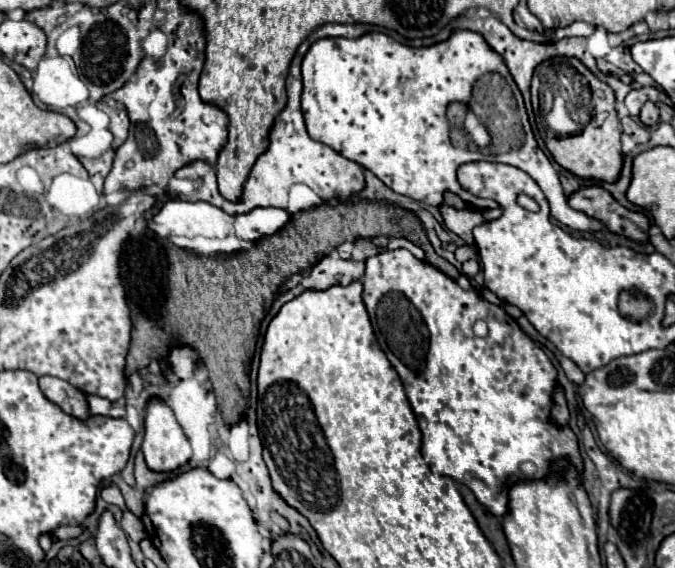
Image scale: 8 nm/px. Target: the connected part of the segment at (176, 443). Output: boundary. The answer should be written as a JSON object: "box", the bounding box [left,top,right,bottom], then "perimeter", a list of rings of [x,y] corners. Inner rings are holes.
{"box":[141,398,191,472],"perimeter":[[[153,398],[147,404],[145,438],[141,452],[147,468],[155,472],[173,472],[191,460],[191,446],[171,408]]]}

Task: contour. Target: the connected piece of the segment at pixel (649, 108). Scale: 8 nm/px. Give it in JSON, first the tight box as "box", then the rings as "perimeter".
{"box":[639,102,659,126],"perimeter":[[[645,102],[645,106],[641,108],[641,114],[639,114],[639,118],[641,118],[641,122],[645,124],[645,126],[657,126],[657,122],[659,122],[659,110],[657,110],[657,106],[653,104],[653,102]]]}

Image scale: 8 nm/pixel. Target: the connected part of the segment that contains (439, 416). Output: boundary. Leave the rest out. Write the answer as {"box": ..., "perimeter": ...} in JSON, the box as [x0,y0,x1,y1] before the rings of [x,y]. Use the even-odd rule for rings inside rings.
{"box":[363,250,583,516],"perimeter":[[[385,250],[385,252],[379,252],[371,258],[365,260],[365,276],[363,276],[363,302],[365,302],[365,308],[369,312],[369,318],[371,318],[371,326],[373,326],[373,332],[375,332],[375,338],[381,346],[381,350],[385,352],[387,360],[393,364],[393,368],[397,370],[399,378],[403,378],[403,386],[405,386],[405,394],[409,398],[409,404],[419,420],[419,426],[421,426],[421,432],[423,432],[423,458],[425,462],[431,466],[431,470],[435,470],[435,474],[443,474],[443,476],[449,476],[465,486],[471,488],[471,492],[475,494],[475,498],[493,514],[493,516],[505,516],[509,512],[507,504],[509,504],[509,492],[507,488],[517,480],[517,476],[521,474],[519,472],[519,464],[529,460],[533,462],[539,470],[537,470],[537,480],[543,480],[551,474],[551,464],[555,460],[567,460],[575,472],[579,474],[579,478],[583,478],[583,458],[579,454],[579,444],[577,444],[577,436],[573,434],[573,430],[569,426],[559,426],[551,420],[551,392],[557,384],[557,370],[555,366],[551,364],[551,360],[547,358],[547,354],[519,328],[519,324],[505,312],[501,310],[499,306],[483,300],[477,292],[473,290],[463,290],[455,280],[451,280],[447,274],[439,272],[437,268],[433,268],[431,264],[427,262],[421,262],[417,260],[409,250]],[[477,320],[485,320],[487,322],[487,328],[489,328],[489,334],[485,338],[479,338],[473,334],[473,322]]]}

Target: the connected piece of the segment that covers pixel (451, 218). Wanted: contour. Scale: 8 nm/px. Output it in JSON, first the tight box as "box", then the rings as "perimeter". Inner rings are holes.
{"box":[439,204,485,246],"perimeter":[[[445,204],[439,210],[441,210],[443,218],[445,218],[445,226],[451,232],[455,232],[465,244],[475,246],[471,230],[485,222],[481,212],[479,210],[457,210],[457,208],[451,208],[451,206],[445,206]]]}

